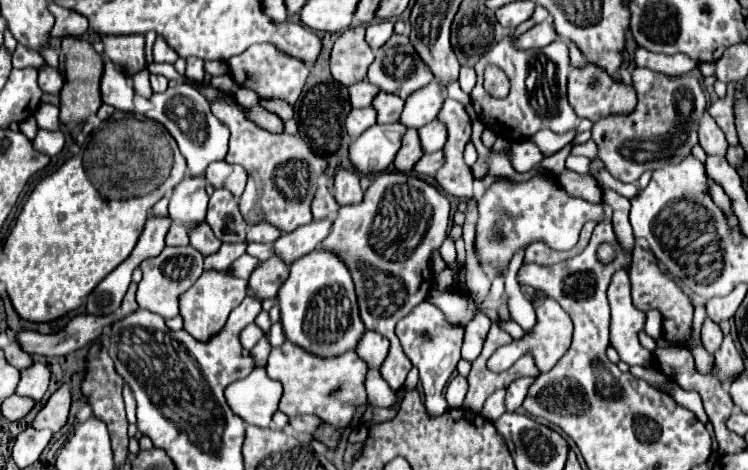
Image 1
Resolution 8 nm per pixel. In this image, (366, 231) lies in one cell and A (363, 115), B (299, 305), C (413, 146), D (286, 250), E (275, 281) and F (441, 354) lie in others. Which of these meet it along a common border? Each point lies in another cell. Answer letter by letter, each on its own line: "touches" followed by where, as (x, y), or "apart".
A: apart
B: touches (350, 274)
C: touches (401, 172)
D: touches (328, 234)
E: apart
F: touches (397, 335)

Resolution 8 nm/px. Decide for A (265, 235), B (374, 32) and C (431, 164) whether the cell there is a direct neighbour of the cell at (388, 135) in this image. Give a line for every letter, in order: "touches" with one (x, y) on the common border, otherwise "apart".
A: apart
B: apart
C: apart

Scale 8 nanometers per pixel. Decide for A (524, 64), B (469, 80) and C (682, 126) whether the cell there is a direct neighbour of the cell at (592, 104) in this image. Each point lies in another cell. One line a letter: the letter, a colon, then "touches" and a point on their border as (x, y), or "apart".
A: touches (567, 97)
B: apart
C: touches (618, 114)

